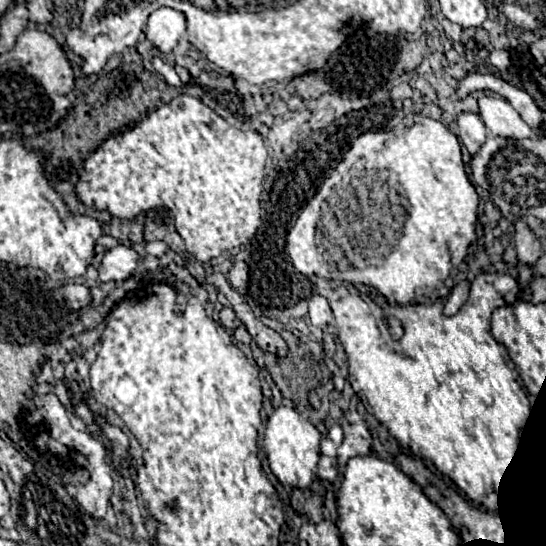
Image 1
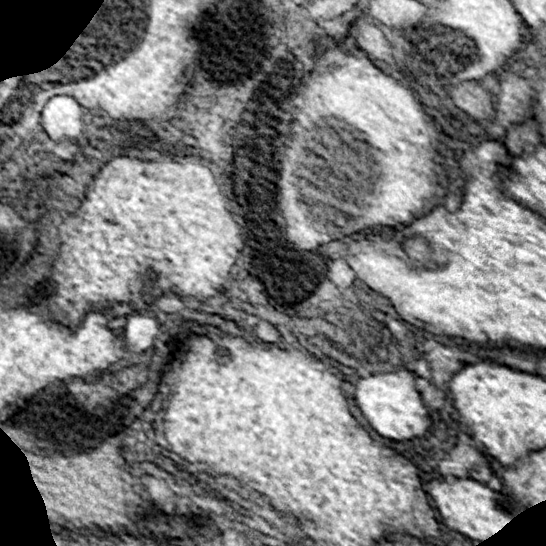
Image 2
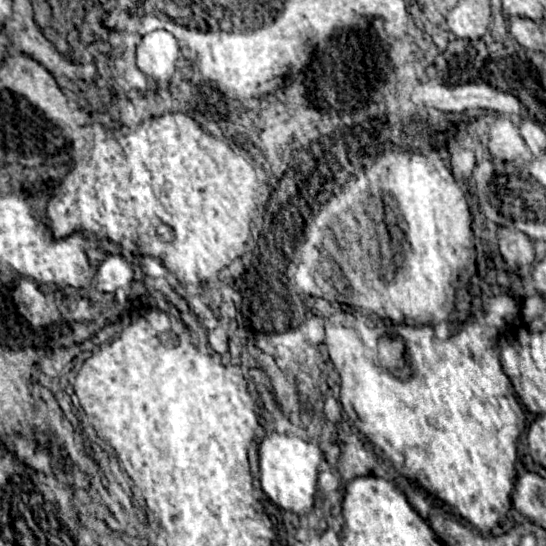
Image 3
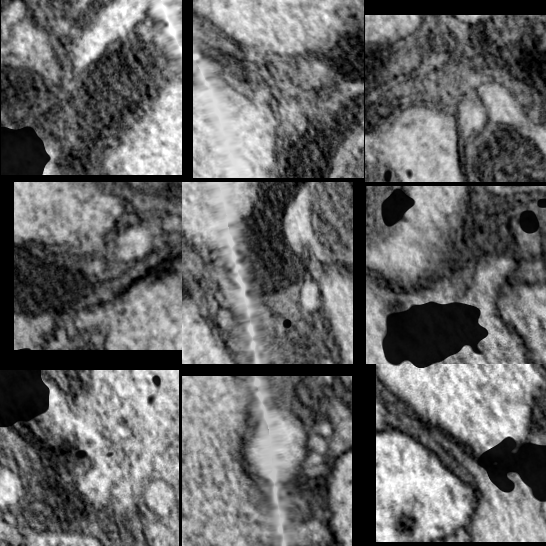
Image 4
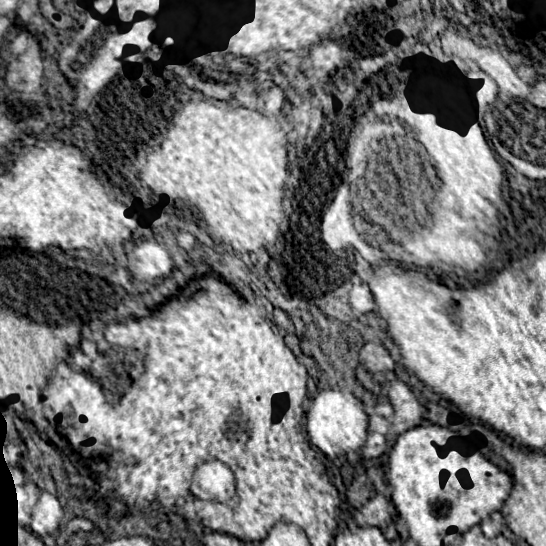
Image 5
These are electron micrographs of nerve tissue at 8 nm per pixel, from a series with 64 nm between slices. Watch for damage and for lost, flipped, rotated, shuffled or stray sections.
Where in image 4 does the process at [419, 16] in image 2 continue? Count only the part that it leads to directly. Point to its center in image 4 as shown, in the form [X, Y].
[503, 109]

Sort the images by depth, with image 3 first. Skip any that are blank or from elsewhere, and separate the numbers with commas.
3, 2, 1, 4, 5

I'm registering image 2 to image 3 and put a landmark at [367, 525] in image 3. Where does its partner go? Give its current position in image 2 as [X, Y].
[490, 410]

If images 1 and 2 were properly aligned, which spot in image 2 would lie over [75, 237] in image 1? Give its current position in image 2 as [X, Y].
[88, 334]

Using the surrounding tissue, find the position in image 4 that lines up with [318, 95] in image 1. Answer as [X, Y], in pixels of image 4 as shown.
[321, 75]

